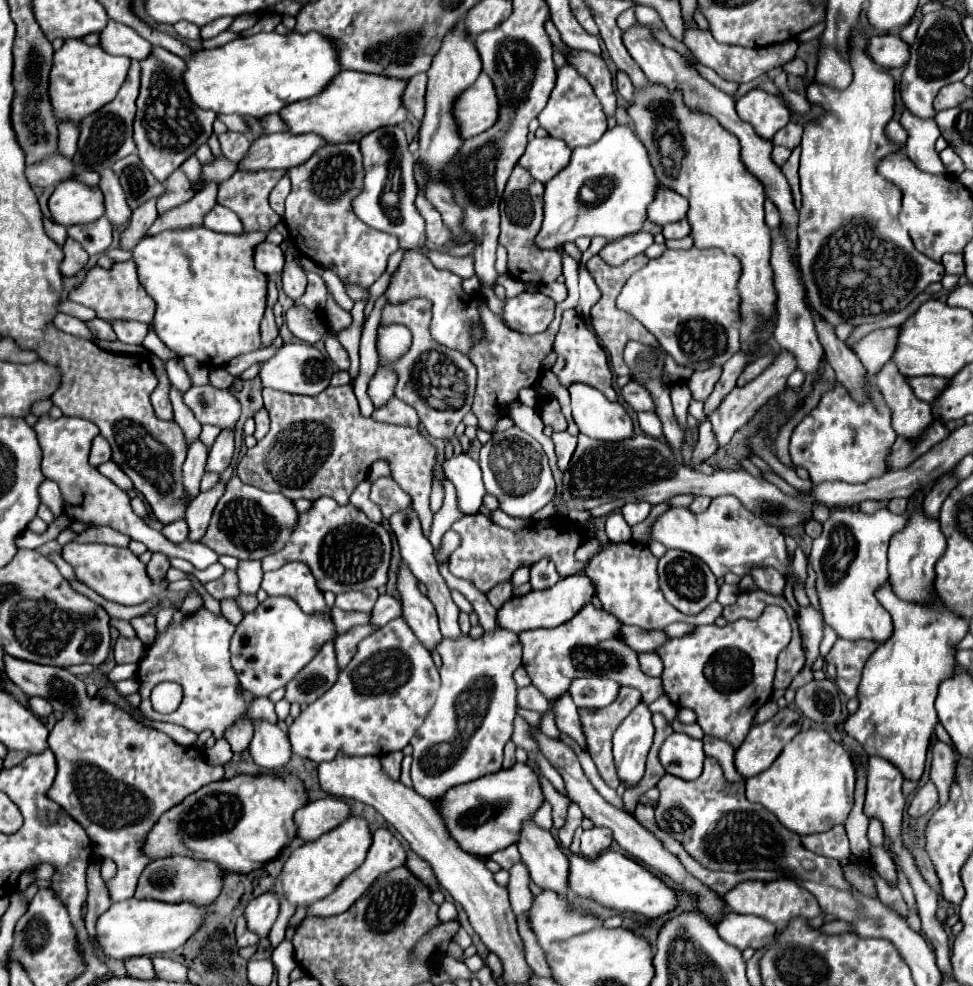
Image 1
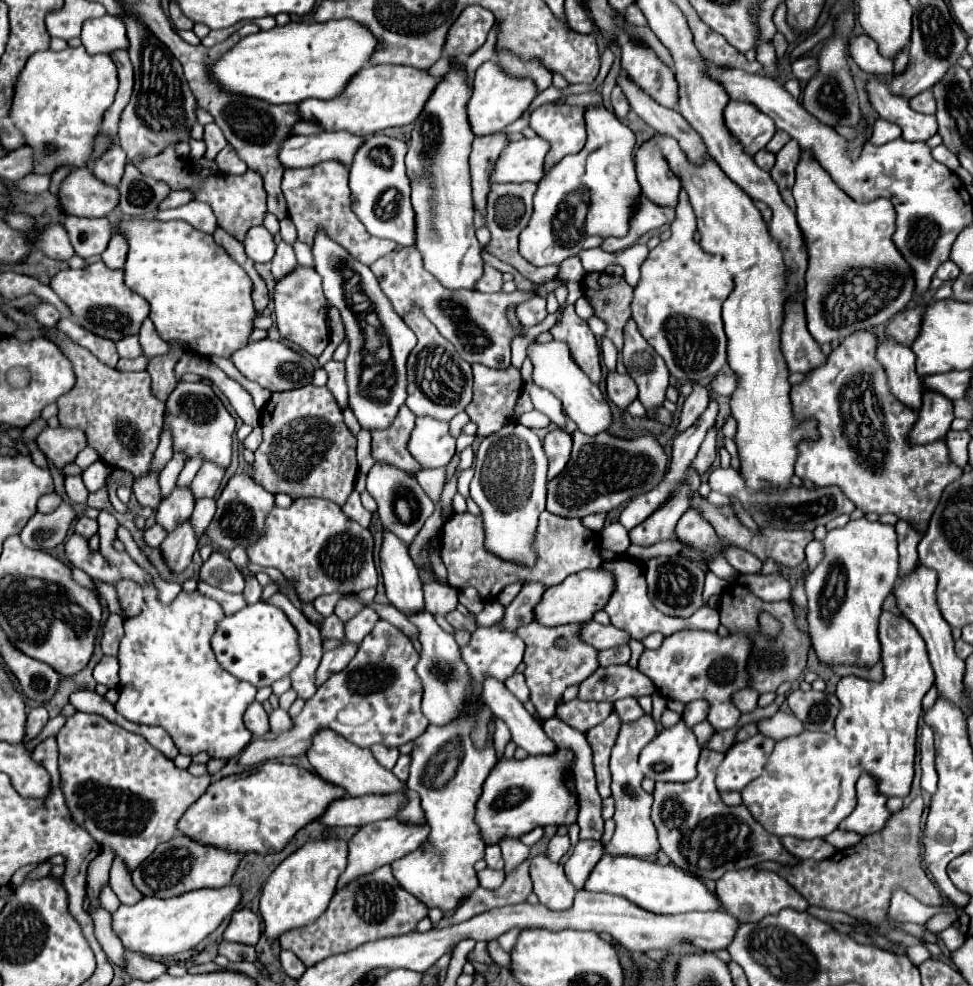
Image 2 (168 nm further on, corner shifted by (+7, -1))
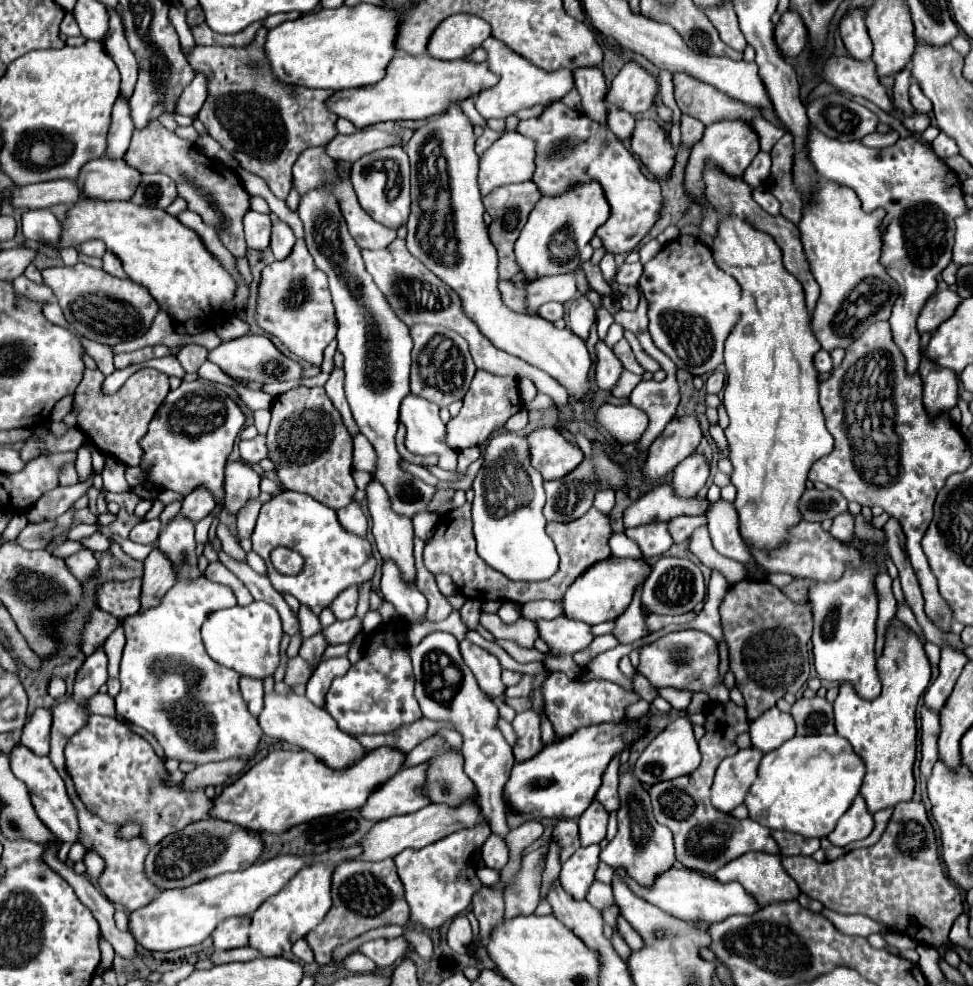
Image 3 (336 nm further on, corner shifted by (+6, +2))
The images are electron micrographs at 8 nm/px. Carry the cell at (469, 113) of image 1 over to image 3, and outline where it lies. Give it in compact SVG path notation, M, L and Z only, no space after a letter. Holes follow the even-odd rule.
M488 38L484 40L482 48L486 50L488 58L488 70L500 76L500 82L492 88L484 88L478 96L476 96L476 110L480 112L480 116L484 120L490 118L508 118L512 114L516 114L518 110L524 108L532 108L534 104L548 104L552 100L560 100L568 90L574 88L574 76L570 70L556 70L556 72L544 72L540 68L536 68L534 64L530 64L528 60L524 60L522 56L518 56L516 52L512 52L510 48L506 48L506 44L502 44L496 38Z

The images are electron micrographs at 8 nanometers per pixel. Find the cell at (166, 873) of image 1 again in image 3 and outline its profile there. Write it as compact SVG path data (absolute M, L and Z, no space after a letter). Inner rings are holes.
M200 820L188 824L182 832L166 836L162 842L150 848L144 860L146 878L158 888L184 888L204 878L214 878L224 872L238 872L250 868L262 854L262 838L256 832L246 832L236 824L224 824L222 820Z

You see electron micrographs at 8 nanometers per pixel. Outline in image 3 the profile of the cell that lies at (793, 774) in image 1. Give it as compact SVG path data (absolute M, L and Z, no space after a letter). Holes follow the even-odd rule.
M794 736L788 742L784 742L780 748L764 754L760 768L758 768L758 780L752 784L744 804L748 806L750 818L758 824L770 828L770 830L786 830L802 836L814 836L822 838L828 836L838 818L850 808L854 796L860 790L864 776L864 764L858 754L850 748L850 742L842 740L840 736Z

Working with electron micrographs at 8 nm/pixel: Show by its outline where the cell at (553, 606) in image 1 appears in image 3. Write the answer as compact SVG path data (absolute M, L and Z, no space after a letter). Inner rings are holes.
M608 558L602 562L596 562L592 568L588 568L582 576L570 584L562 598L562 612L566 618L582 620L586 624L600 624L606 620L616 620L632 602L634 588L638 582L642 582L650 574L650 566L644 560L632 560L632 558Z

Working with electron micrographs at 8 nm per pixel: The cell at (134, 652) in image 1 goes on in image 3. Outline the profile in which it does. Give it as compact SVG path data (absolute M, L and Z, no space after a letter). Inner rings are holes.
M94 610L90 616L90 622L84 628L84 642L82 642L84 654L96 652L106 642L106 638L118 628L118 624L120 620L116 616L104 610Z

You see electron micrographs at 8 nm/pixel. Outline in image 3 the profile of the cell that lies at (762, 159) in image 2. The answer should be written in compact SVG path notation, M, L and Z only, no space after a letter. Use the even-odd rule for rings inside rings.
M758 152L756 158L752 160L750 168L746 168L744 172L744 180L752 186L752 188L758 188L760 184L766 182L766 176L770 174L770 154L766 152Z

